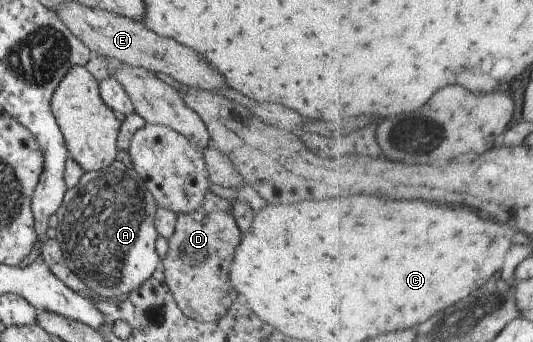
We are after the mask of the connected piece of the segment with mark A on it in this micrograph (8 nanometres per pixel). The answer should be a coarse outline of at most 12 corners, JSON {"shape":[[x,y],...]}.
{"shape":[[117,159],[56,209],[62,262],[99,297],[151,277],[155,200],[126,161]]}

